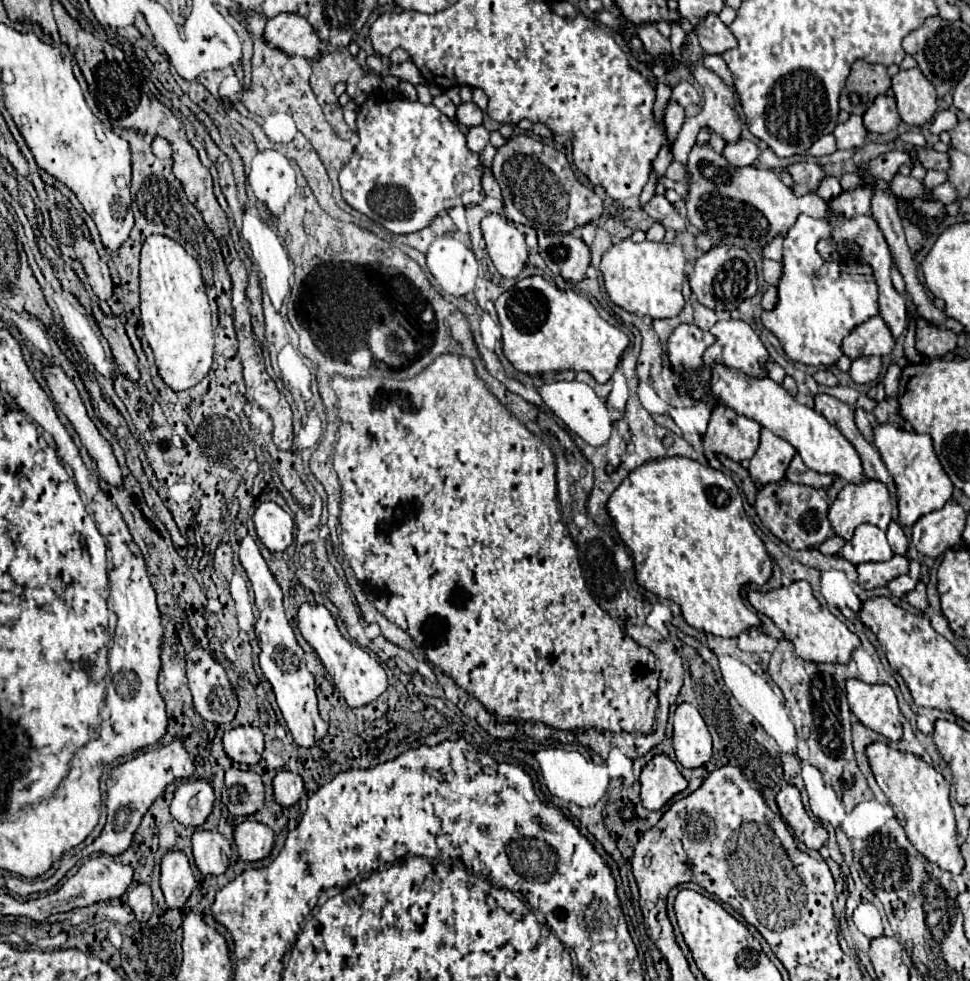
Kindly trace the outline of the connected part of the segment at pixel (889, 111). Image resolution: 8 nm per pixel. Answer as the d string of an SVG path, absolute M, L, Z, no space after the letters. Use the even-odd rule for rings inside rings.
M885 94L877 96L877 100L873 100L873 106L865 112L863 120L865 120L865 128L875 134L887 134L893 128L897 128L899 114L897 114L895 98Z

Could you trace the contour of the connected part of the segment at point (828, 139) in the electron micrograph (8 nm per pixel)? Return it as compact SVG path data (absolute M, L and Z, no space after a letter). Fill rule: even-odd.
M827 134L827 136L821 136L809 150L807 150L807 156L827 156L827 154L833 154L837 150L835 146L835 136L833 134Z

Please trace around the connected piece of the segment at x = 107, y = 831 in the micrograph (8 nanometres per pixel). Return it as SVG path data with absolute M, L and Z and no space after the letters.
M173 740L167 746L143 752L137 758L123 762L121 766L111 770L111 774L107 778L107 802L105 802L107 804L107 824L105 824L101 836L91 846L87 846L89 854L91 852L105 852L111 856L123 854L131 846L133 834L139 828L141 818L145 816L149 806L159 796L163 796L165 788L171 782L191 778L193 772L195 772L195 766L181 740Z

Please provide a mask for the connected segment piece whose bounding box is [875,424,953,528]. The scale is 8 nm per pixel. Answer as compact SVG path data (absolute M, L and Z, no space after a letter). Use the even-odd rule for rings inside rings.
M881 424L875 428L875 446L889 470L889 474L895 480L897 486L897 508L899 516L897 522L903 528L911 528L921 516L941 508L941 504L947 504L953 494L953 484L949 476L945 474L939 458L933 452L933 442L929 434L917 434L917 432L905 432L897 430L891 424Z

